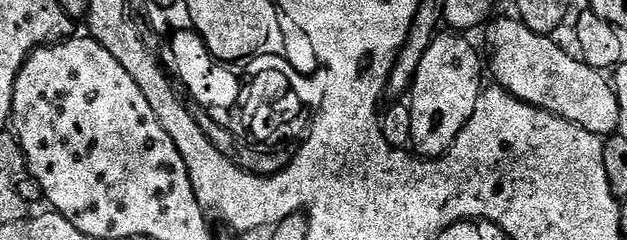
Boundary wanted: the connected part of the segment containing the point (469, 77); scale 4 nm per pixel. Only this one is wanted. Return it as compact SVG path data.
M460 33L444 34L437 34L430 49L426 49L426 57L422 57L422 65L418 65L416 80L410 88L410 147L417 156L426 159L439 159L452 148L458 133L470 121L485 86L486 63L480 60L475 45L468 40L471 38Z

